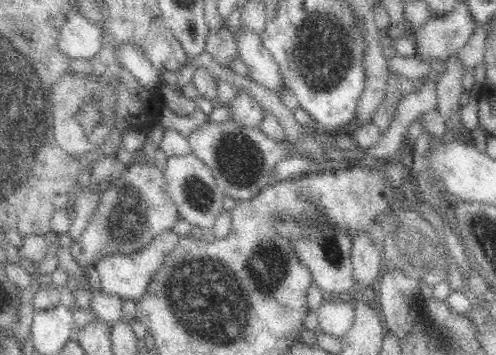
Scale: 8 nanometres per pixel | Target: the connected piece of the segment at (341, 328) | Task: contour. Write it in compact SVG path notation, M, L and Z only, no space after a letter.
M326 299L317 310L318 328L324 335L342 339L350 330L354 306L338 299Z

